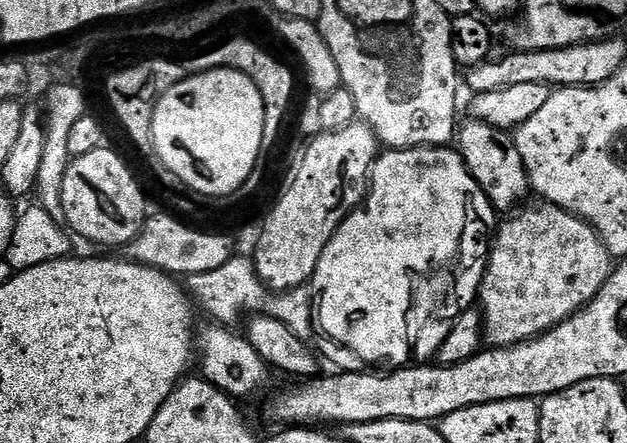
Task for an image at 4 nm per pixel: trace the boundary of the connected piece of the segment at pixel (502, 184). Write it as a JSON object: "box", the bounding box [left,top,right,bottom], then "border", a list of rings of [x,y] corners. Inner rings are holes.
{"box":[456,120,532,211],"border":[[[477,120],[469,121],[457,127],[456,149],[461,154],[468,172],[474,177],[476,184],[480,184],[495,211],[513,211],[523,201],[521,198],[526,193],[529,195],[532,190],[530,177],[524,168],[524,160],[516,148],[514,139],[507,131],[492,124]]]}

